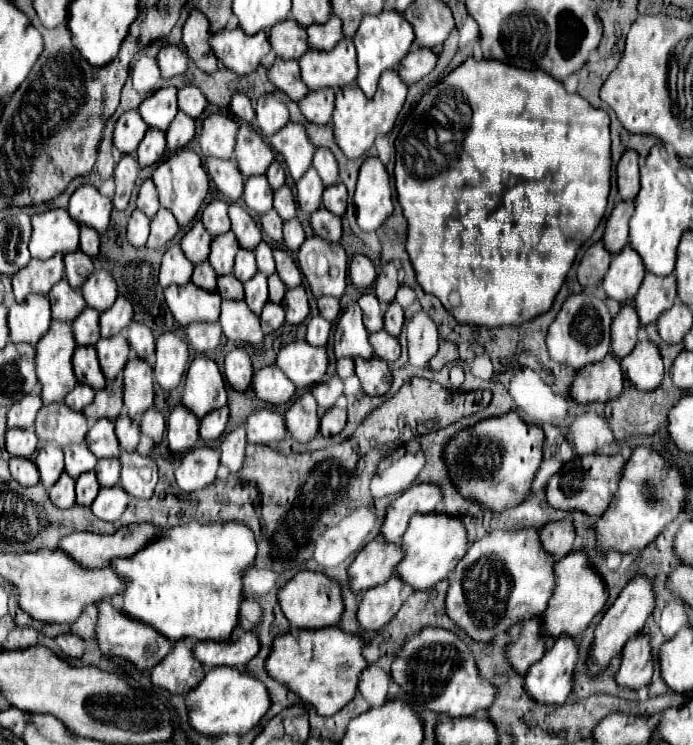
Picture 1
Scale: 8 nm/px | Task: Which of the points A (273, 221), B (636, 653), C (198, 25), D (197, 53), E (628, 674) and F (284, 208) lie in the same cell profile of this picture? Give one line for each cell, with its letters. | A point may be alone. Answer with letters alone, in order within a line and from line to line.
A
B E
C D
F

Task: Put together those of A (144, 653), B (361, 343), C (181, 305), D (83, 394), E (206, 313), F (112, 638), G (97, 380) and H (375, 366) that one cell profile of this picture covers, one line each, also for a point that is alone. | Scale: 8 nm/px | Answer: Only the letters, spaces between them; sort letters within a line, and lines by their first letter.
A F
B
C E
D
G
H

